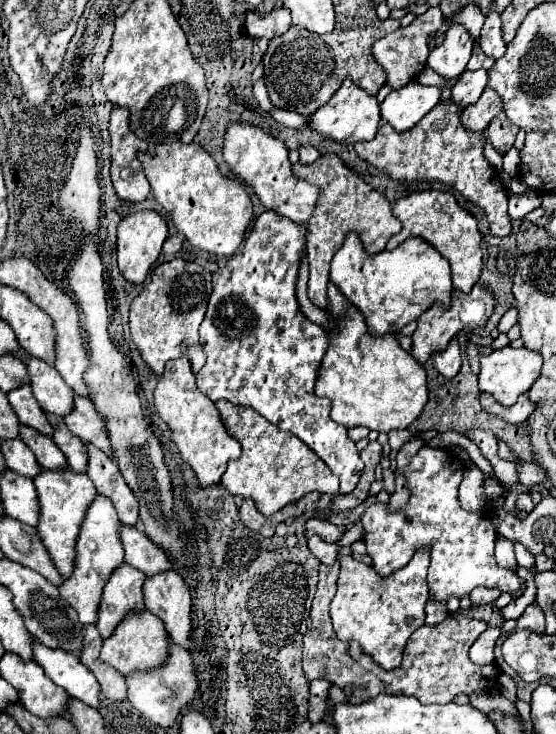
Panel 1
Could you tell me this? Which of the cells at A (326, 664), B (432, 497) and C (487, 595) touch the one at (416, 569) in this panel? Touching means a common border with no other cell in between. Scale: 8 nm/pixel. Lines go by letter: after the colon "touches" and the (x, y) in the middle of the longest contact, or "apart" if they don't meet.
A: touches (354, 641)
B: touches (407, 564)
C: apart

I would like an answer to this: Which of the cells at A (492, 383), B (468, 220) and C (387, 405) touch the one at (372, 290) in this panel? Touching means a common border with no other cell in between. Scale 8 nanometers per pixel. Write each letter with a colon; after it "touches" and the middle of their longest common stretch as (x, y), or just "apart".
A: apart
B: touches (433, 248)
C: touches (358, 311)

